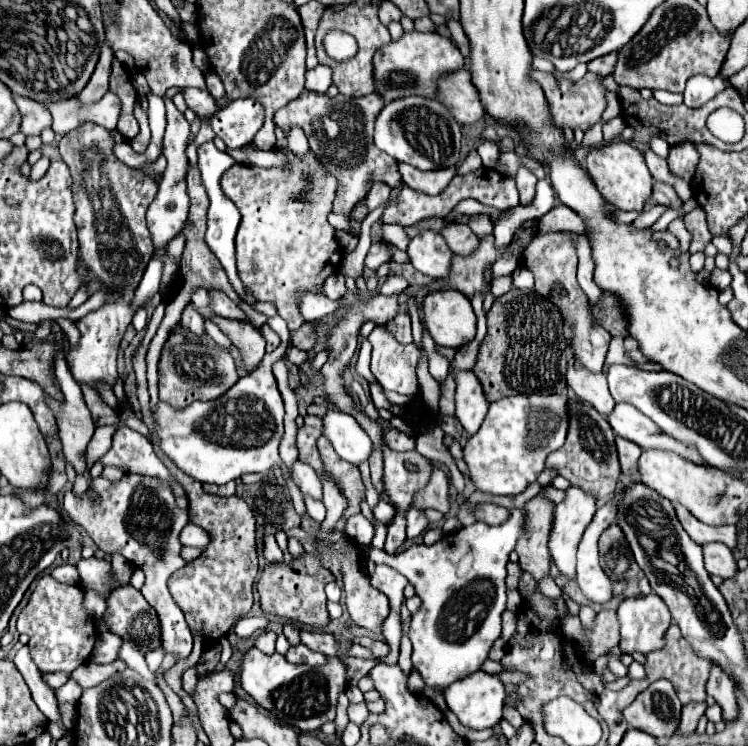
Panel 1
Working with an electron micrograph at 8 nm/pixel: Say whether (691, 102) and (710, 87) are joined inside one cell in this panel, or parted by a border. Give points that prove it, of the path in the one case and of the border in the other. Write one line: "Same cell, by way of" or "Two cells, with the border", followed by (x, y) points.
Same cell, by way of (702, 99)

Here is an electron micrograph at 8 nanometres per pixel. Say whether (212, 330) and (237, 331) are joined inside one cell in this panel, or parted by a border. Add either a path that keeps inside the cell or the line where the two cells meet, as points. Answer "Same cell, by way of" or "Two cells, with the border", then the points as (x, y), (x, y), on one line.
Two cells, with the border (210, 317), (224, 331), (224, 334), (228, 335), (228, 338), (231, 340), (232, 347)

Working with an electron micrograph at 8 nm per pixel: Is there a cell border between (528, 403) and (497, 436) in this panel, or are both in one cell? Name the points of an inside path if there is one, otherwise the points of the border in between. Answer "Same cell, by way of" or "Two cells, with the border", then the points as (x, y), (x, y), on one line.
Same cell, by way of (513, 422)

